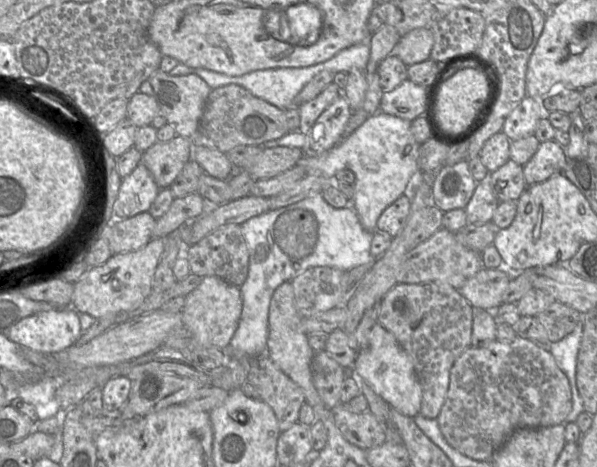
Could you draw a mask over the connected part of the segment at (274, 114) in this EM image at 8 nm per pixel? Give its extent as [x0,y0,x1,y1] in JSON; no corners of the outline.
[190,84,288,154]

